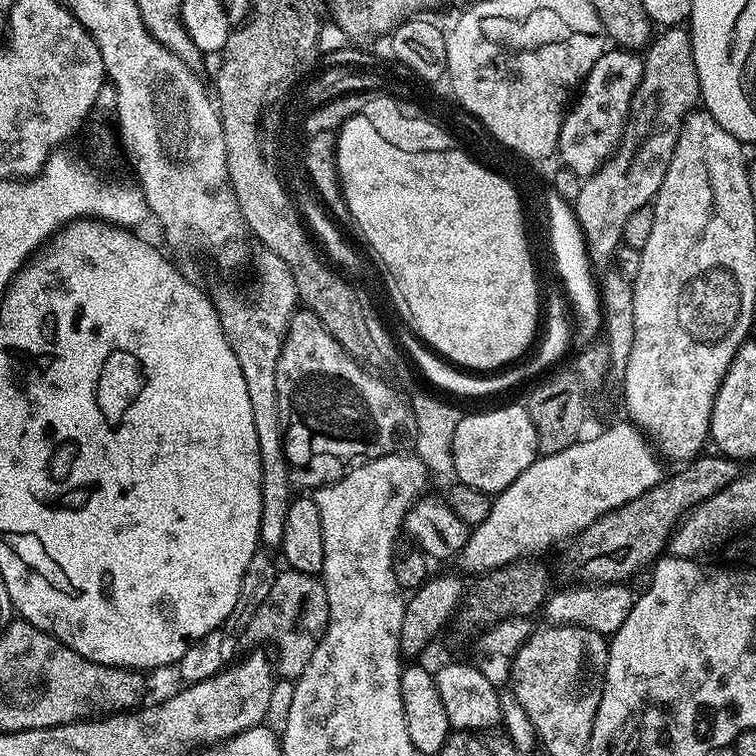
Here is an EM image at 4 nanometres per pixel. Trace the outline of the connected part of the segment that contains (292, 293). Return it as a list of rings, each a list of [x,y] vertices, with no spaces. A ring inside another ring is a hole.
[[[267,250],[261,251],[256,264],[260,267],[260,289],[256,292],[256,300],[243,300],[240,296],[215,297],[216,311],[220,313],[222,330],[226,334],[226,342],[230,350],[234,350],[234,358],[238,358],[238,366],[242,366],[242,378],[246,378],[246,391],[250,398],[250,410],[254,410],[254,431],[258,433],[258,454],[262,458],[262,518],[260,519],[260,544],[265,549],[279,549],[282,542],[282,530],[286,530],[286,514],[294,499],[292,474],[288,459],[284,453],[284,427],[278,414],[278,358],[282,354],[282,342],[286,338],[286,330],[290,326],[290,318],[300,304],[298,286],[294,286],[294,276],[290,274],[290,266],[278,258],[278,254]]]

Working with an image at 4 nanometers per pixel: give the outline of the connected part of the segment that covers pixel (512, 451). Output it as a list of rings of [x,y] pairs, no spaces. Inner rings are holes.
[[[512,404],[509,408],[492,408],[489,412],[476,412],[473,416],[461,415],[453,438],[453,462],[457,481],[466,486],[474,486],[474,490],[495,494],[506,490],[526,466],[538,459],[538,445],[534,422],[530,418],[527,407]]]

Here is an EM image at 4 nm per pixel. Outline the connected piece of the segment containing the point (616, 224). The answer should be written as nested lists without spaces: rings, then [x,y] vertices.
[[[668,26],[661,32],[664,33],[661,36],[659,33],[647,45],[642,82],[633,97],[630,119],[620,147],[599,171],[583,181],[581,194],[574,202],[588,256],[596,270],[607,269],[611,265],[608,263],[613,263],[622,247],[630,214],[649,207],[655,201],[662,178],[666,178],[670,158],[674,158],[684,121],[692,115],[700,100],[698,70],[694,64],[694,46],[689,29]]]

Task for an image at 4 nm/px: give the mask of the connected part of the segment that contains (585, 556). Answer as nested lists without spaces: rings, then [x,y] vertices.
[[[701,454],[697,456],[695,460],[685,463],[681,467],[684,468],[681,472],[676,472],[670,477],[667,475],[646,494],[618,506],[618,510],[610,510],[606,514],[602,514],[602,518],[598,518],[585,532],[580,533],[571,541],[570,547],[572,549],[564,556],[564,576],[568,579],[565,581],[623,584],[631,581],[630,578],[635,572],[642,571],[644,567],[645,571],[649,565],[659,560],[667,549],[668,541],[676,531],[677,524],[684,519],[685,515],[693,508],[697,508],[702,502],[706,502],[706,498],[714,498],[714,494],[718,494],[718,490],[726,490],[726,486],[730,486],[737,476],[741,475],[742,468],[737,461],[723,454],[715,455]]]

